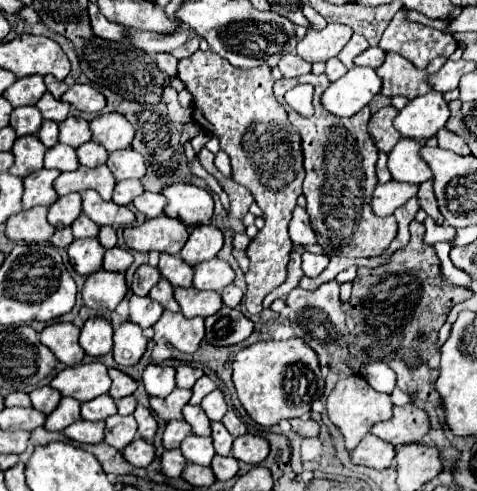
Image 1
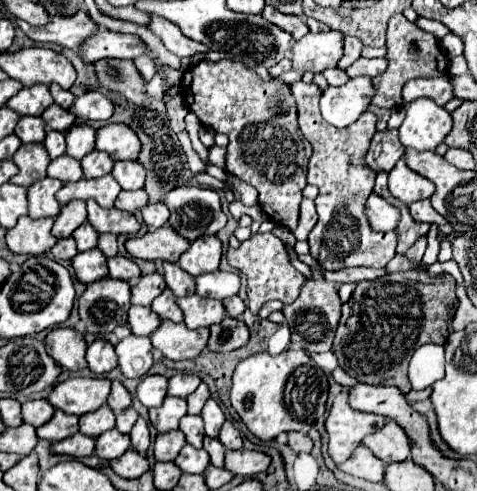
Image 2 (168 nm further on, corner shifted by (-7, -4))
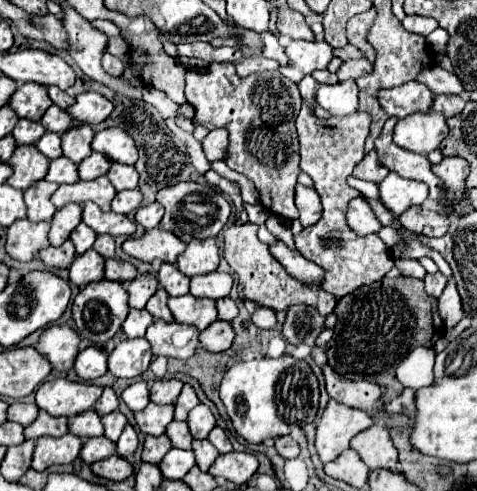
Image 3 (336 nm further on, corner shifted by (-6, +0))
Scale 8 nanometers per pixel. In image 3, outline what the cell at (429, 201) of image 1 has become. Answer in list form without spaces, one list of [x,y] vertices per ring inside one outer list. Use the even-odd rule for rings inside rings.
[[[420,205],[406,209],[406,213],[400,215],[400,223],[408,231],[422,233],[422,235],[428,235],[428,237],[442,237],[442,235],[448,233],[448,227],[450,227],[448,217],[442,217],[442,213],[428,211]]]

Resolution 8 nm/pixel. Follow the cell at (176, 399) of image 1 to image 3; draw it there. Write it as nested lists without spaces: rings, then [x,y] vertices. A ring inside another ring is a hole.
[[[148,403],[146,409],[136,413],[136,427],[148,435],[166,433],[168,423],[174,419],[174,405],[154,405]]]

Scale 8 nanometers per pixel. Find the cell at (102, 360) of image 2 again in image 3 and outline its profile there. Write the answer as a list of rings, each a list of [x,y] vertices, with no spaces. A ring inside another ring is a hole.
[[[90,345],[78,353],[74,369],[76,369],[78,377],[84,381],[92,381],[96,377],[102,377],[108,371],[108,353],[102,347]]]

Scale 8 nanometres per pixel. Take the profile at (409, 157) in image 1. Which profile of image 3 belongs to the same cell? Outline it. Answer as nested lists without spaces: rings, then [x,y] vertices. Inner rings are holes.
[[[388,173],[388,177],[380,183],[380,199],[396,215],[404,213],[412,205],[422,205],[426,197],[428,185],[398,177],[398,173]]]

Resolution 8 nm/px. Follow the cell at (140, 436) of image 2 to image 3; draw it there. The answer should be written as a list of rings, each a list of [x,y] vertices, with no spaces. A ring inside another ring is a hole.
[[[126,425],[126,429],[122,431],[122,435],[116,443],[116,453],[120,457],[130,457],[130,455],[134,455],[136,449],[138,449],[138,431],[132,425]]]

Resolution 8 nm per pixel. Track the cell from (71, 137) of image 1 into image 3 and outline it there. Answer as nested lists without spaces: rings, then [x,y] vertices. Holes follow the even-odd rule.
[[[78,125],[78,127],[68,129],[62,135],[64,155],[68,159],[72,159],[74,163],[80,163],[84,157],[88,157],[92,153],[92,147],[90,147],[92,137],[94,137],[94,131],[90,125]]]

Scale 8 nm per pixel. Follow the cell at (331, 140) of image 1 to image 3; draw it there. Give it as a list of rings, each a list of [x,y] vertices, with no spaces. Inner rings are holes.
[[[302,101],[302,111],[296,119],[296,129],[300,137],[300,157],[302,157],[300,169],[312,177],[314,189],[322,199],[324,213],[318,223],[294,235],[294,241],[298,253],[314,261],[316,265],[324,267],[326,277],[322,289],[336,295],[338,299],[352,293],[360,285],[380,281],[394,267],[392,251],[384,245],[384,241],[378,235],[362,237],[346,225],[348,203],[350,199],[360,195],[360,191],[352,189],[346,183],[346,179],[352,175],[354,165],[364,157],[364,141],[368,137],[370,123],[372,123],[370,113],[354,113],[350,119],[342,119],[340,125],[330,127],[326,121],[314,115],[312,107],[306,101]]]

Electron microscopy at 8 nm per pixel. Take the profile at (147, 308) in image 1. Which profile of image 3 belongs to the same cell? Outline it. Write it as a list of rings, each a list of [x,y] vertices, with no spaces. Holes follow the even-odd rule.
[[[130,309],[126,321],[122,323],[122,331],[128,337],[144,337],[146,329],[154,323],[154,317],[146,309]]]

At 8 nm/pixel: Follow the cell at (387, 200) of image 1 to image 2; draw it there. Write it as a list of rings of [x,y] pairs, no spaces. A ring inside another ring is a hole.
[[[371,193],[365,203],[365,215],[369,219],[369,227],[379,233],[393,231],[399,221],[399,211],[375,193]]]

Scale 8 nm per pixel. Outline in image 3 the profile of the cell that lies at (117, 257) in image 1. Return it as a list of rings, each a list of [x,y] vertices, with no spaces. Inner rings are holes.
[[[106,259],[106,279],[128,283],[136,275],[138,275],[138,271],[136,271],[136,267],[132,263],[120,261],[120,259]]]

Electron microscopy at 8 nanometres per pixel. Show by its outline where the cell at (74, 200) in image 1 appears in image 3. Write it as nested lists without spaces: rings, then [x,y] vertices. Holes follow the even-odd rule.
[[[68,203],[64,205],[62,209],[58,209],[52,217],[52,229],[50,229],[50,243],[56,247],[56,245],[62,245],[72,229],[82,221],[82,207],[78,203]]]

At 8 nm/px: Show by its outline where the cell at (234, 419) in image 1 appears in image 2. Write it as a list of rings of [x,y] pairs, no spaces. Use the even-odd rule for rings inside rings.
[[[225,421],[217,439],[225,445],[225,449],[241,449],[243,447],[243,439],[231,421]]]

